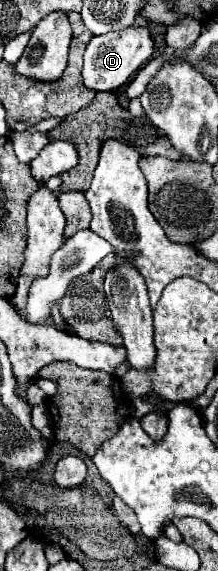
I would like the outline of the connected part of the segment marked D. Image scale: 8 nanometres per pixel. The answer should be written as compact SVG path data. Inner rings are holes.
M132 26L116 32L108 32L102 36L94 36L84 52L84 68L82 80L88 88L96 92L112 92L130 80L130 76L140 70L152 56L154 42L150 30L146 26Z

